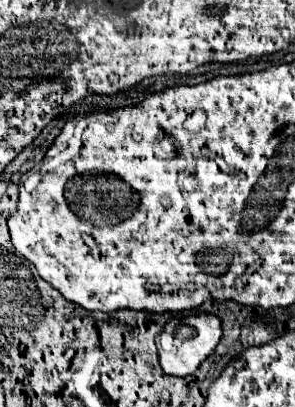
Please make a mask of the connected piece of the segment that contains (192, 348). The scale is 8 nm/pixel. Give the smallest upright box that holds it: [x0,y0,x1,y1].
[159,313,221,377]

